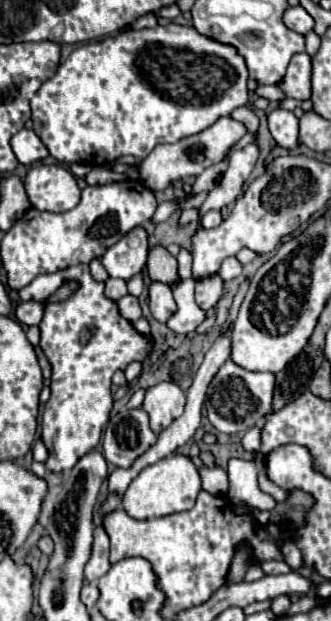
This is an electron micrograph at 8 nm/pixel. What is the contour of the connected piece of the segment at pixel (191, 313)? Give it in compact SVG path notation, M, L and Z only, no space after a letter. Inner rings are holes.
M193 278L181 282L173 290L173 296L175 296L175 302L177 302L177 312L167 322L167 326L171 330L175 330L177 334L191 334L191 332L195 332L195 328L205 320L205 310L201 310L195 304L195 298L193 298Z

